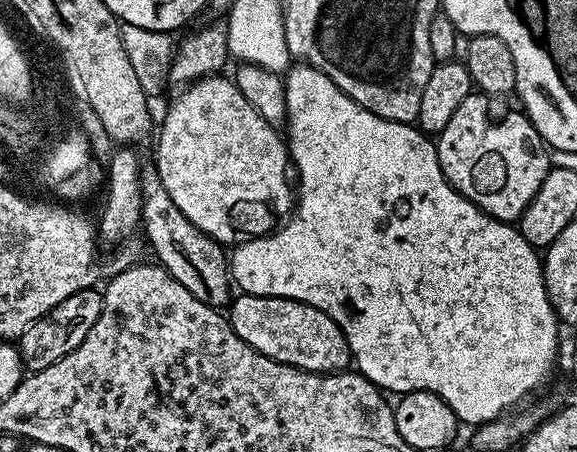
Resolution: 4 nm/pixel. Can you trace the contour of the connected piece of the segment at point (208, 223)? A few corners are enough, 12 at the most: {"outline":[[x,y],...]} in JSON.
{"outline":[[233,79],[171,102],[152,162],[223,246],[294,211],[287,141]]}

